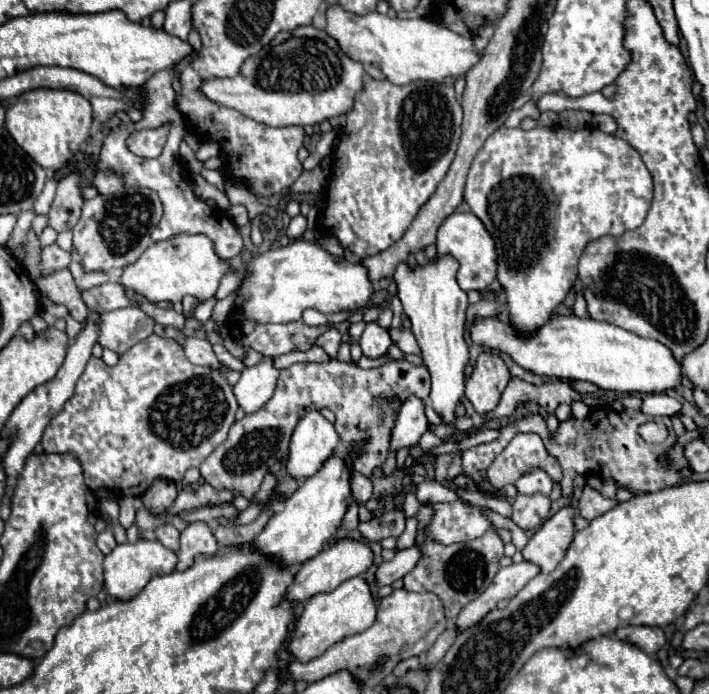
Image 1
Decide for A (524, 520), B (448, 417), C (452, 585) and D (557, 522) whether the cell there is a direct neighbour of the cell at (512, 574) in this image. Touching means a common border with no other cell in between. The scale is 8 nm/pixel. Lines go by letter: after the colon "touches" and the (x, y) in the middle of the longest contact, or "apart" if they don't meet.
A: apart
B: apart
C: touches (478, 595)
D: touches (533, 563)

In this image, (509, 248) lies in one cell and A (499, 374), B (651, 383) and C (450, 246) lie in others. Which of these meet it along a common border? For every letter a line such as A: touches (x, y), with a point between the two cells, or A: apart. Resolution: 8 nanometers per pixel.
A: apart
B: touches (530, 333)
C: touches (491, 237)

